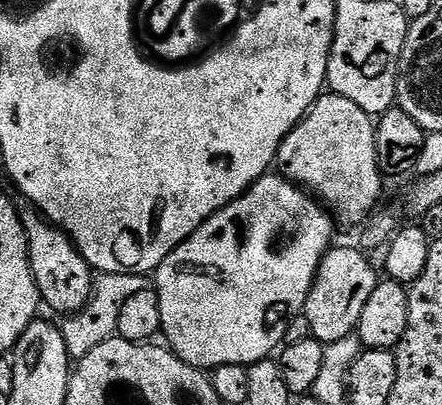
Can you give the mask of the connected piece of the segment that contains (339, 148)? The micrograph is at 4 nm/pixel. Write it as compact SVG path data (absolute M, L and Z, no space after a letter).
M323 93L280 145L277 166L291 183L315 200L323 199L325 210L340 222L365 224L379 206L384 180L376 157L375 126L375 120L348 97Z

